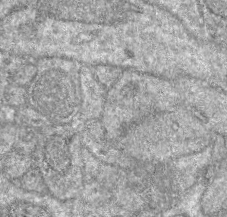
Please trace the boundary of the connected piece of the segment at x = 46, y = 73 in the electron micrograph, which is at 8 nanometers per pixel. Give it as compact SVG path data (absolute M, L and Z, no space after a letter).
M42 57L34 62L37 72L26 86L27 104L47 116L54 124L76 123L81 105L79 82L81 64L65 57Z

